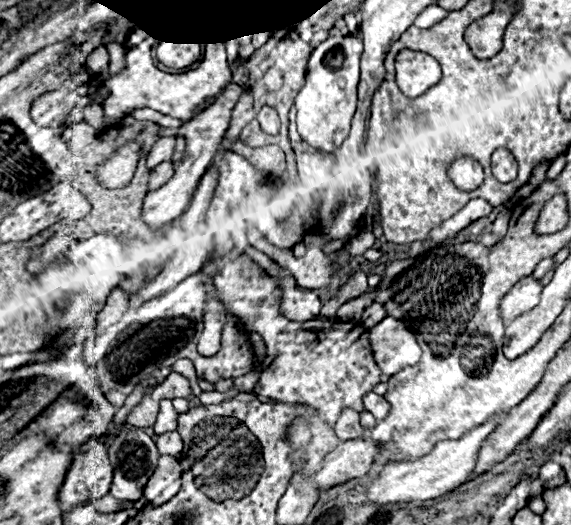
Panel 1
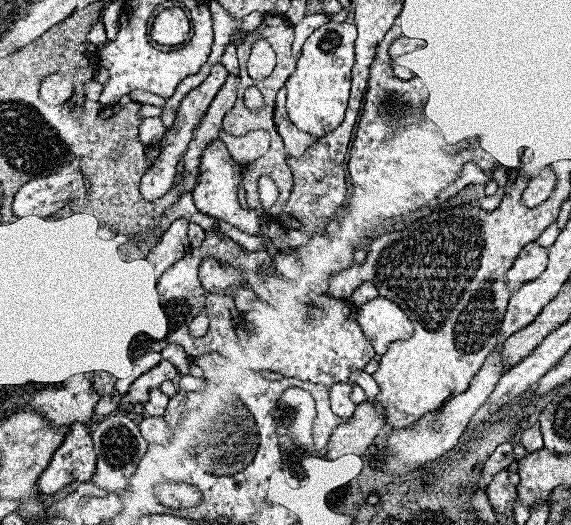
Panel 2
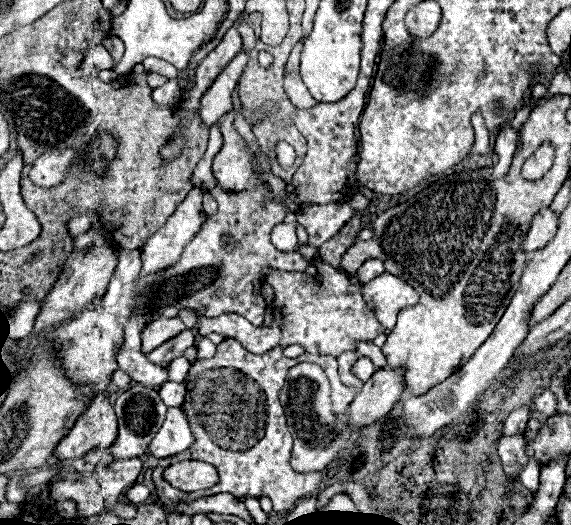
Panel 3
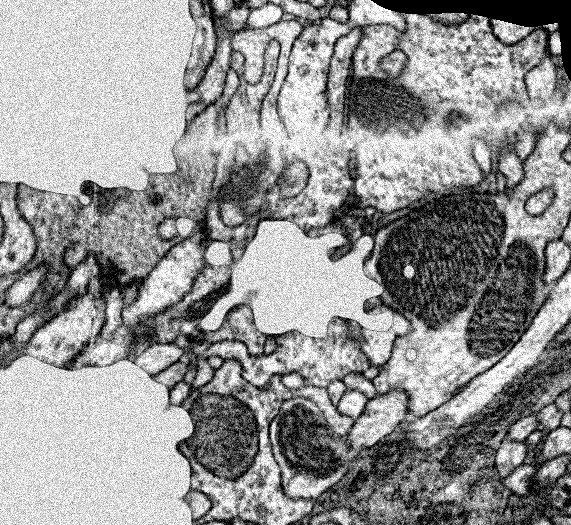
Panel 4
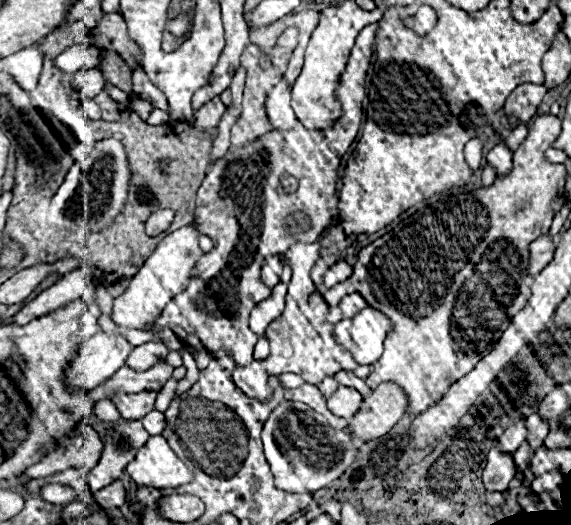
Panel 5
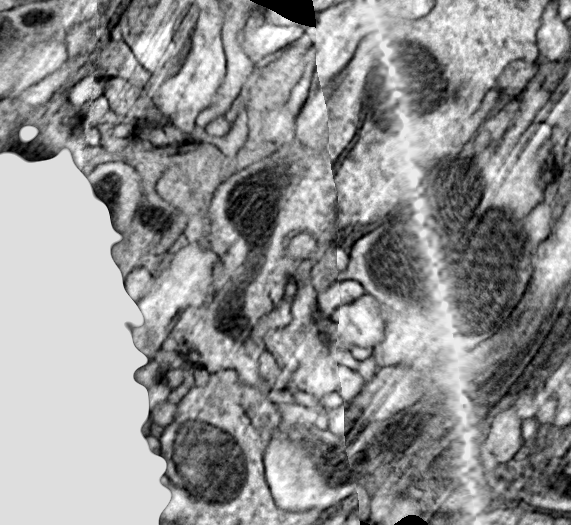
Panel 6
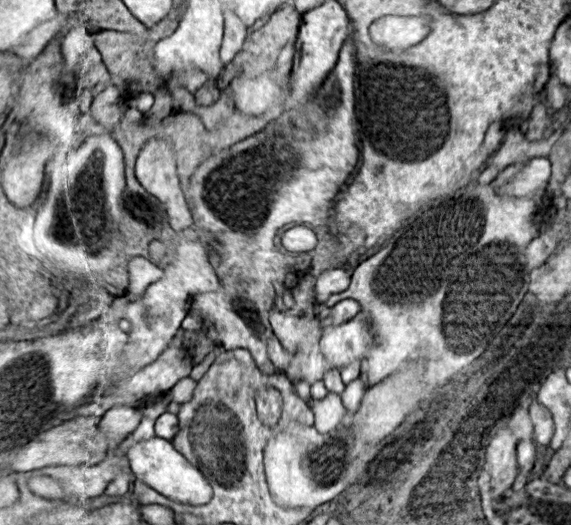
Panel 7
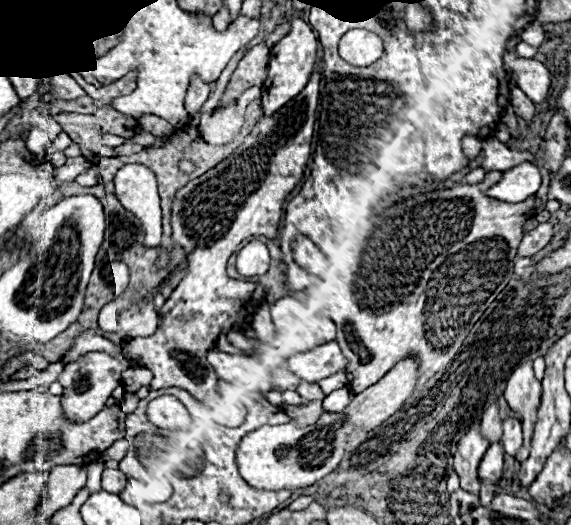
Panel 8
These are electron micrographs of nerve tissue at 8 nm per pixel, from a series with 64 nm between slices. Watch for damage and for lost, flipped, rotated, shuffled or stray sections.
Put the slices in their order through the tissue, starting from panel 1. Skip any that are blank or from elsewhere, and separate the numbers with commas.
1, 2, 3, 4, 5, 6, 7, 8

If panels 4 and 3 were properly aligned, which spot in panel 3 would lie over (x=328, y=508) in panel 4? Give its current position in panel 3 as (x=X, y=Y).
(x=340, y=474)

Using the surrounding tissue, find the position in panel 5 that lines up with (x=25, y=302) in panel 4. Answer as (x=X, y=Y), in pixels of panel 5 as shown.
(x=20, y=295)

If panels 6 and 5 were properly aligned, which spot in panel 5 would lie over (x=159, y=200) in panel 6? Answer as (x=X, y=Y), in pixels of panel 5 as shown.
(x=154, y=180)

